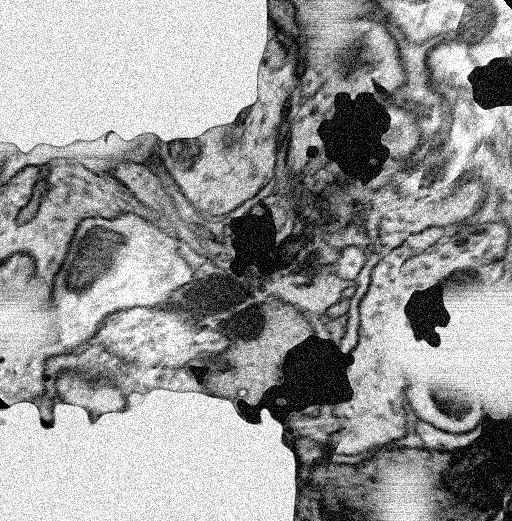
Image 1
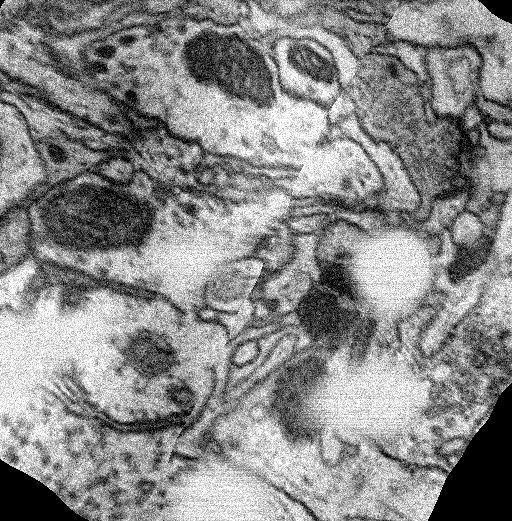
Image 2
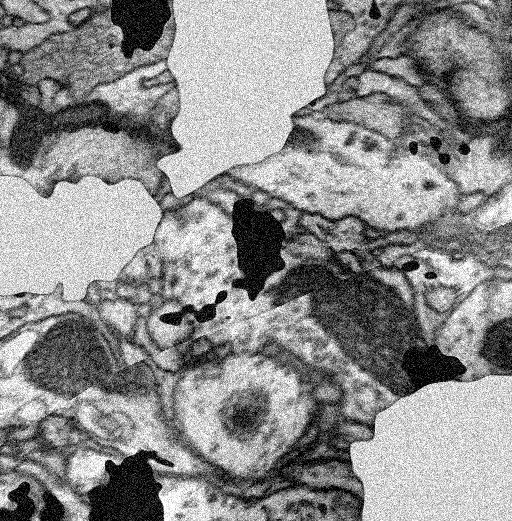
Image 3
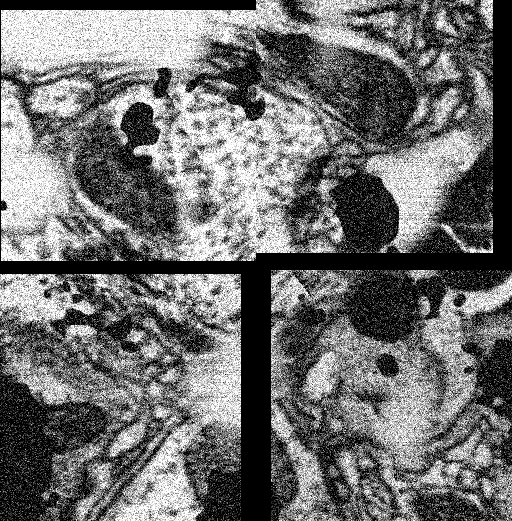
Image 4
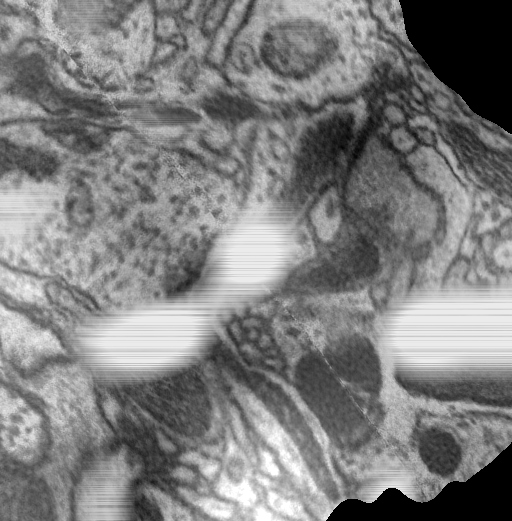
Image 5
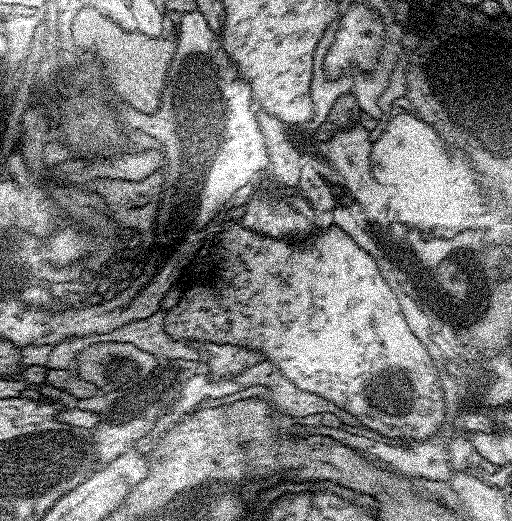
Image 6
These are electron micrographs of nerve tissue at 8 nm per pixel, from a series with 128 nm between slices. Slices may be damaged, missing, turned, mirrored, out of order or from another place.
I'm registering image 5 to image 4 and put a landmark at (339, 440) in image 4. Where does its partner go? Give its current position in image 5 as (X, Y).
(360, 144)

